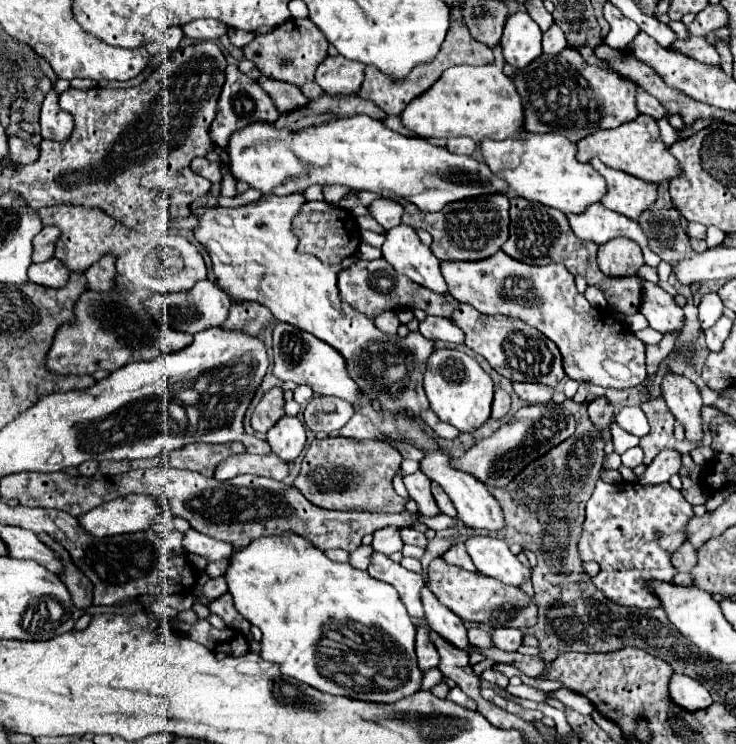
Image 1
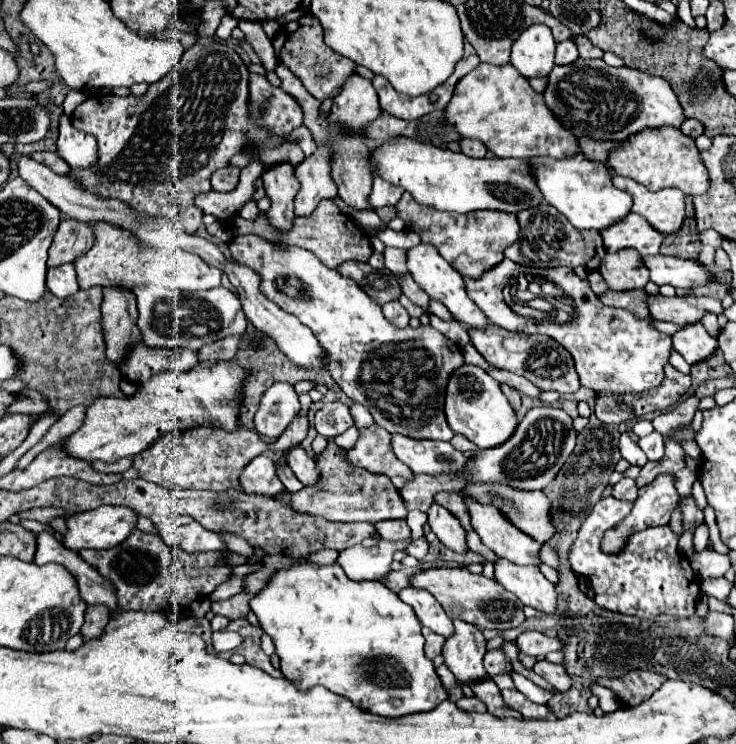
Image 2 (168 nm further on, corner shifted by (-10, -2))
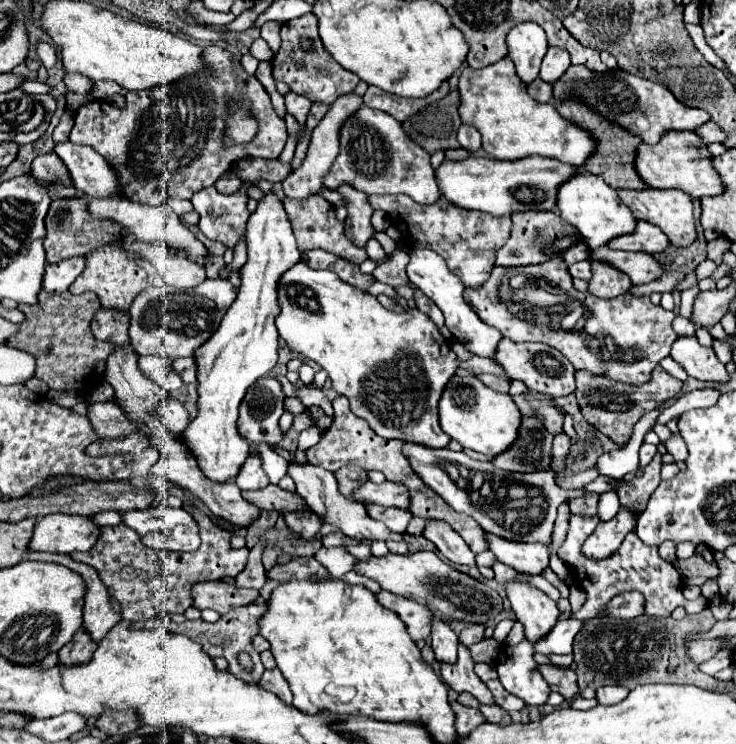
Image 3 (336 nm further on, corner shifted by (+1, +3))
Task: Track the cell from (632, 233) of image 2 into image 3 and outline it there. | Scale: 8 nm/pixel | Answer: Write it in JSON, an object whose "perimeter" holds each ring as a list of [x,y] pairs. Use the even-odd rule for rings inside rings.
{"perimeter":[[[639,221],[637,229],[633,235],[623,235],[617,237],[609,243],[611,249],[621,249],[621,251],[643,251],[649,255],[663,253],[669,247],[669,239],[661,229],[647,221]]]}

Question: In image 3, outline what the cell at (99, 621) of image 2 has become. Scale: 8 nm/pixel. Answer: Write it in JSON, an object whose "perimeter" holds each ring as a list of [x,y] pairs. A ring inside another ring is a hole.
{"perimeter":[[[79,629],[73,637],[71,643],[67,643],[57,655],[59,655],[59,665],[69,667],[69,665],[81,665],[89,661],[93,651],[97,649],[95,641],[91,641],[89,633],[85,629]]]}

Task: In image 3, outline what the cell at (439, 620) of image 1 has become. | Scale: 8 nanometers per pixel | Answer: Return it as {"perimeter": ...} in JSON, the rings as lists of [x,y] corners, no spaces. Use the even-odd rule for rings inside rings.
{"perimeter":[[[459,645],[459,659],[455,665],[441,663],[441,677],[443,681],[457,693],[471,693],[481,705],[495,705],[493,695],[485,687],[485,683],[473,671],[473,659],[465,645]]]}

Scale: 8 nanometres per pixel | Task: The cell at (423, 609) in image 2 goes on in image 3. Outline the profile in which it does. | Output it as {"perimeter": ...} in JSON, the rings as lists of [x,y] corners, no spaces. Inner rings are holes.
{"perimeter":[[[433,619],[431,629],[431,649],[439,663],[455,663],[457,661],[457,633],[443,623],[441,619]]]}

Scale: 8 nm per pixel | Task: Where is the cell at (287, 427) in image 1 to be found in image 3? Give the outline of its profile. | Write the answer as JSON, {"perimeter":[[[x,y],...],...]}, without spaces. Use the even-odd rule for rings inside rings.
{"perimeter":[[[291,463],[289,469],[287,469],[287,473],[295,481],[299,497],[311,507],[311,511],[315,515],[319,515],[319,519],[323,523],[337,527],[345,537],[351,537],[351,539],[367,539],[367,541],[375,541],[375,539],[381,539],[381,541],[404,540],[404,534],[385,529],[385,525],[381,525],[381,521],[373,521],[367,515],[365,505],[361,505],[357,501],[351,501],[347,497],[341,497],[333,473],[329,473],[325,469],[319,469],[319,467],[313,467],[313,465],[297,465],[297,463]]]}

